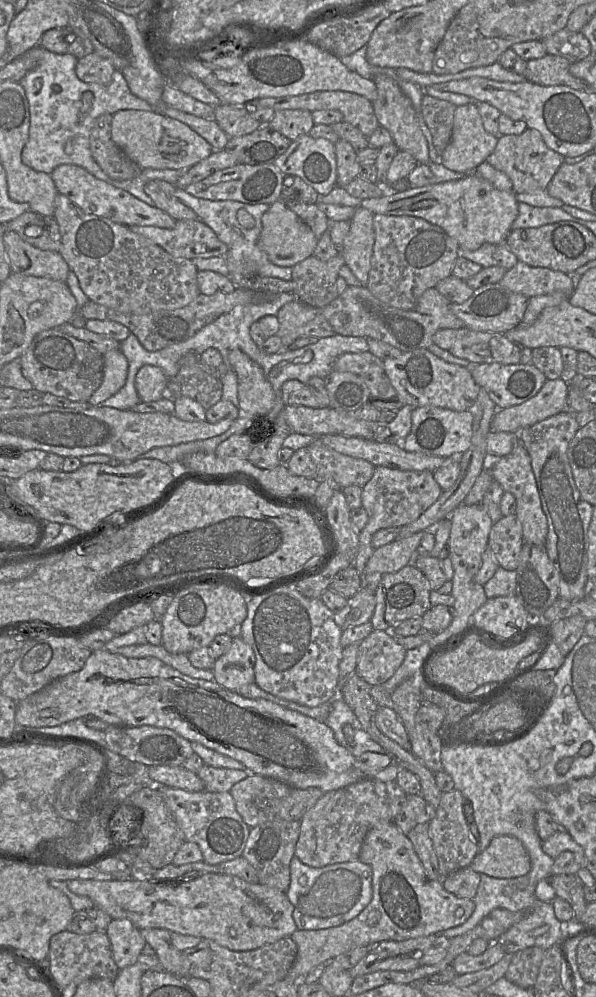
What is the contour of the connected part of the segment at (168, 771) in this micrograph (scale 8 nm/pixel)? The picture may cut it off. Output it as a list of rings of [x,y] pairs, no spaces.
[[[150,766],[148,774],[157,786],[178,788],[189,792],[200,792],[205,789],[204,782],[197,773],[182,766]]]

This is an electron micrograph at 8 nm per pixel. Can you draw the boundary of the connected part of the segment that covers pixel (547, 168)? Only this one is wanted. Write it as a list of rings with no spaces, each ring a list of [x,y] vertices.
[[[526,129],[520,135],[499,136],[494,151],[486,161],[495,169],[505,173],[512,181],[513,192],[521,194],[547,190],[564,159],[562,155],[547,147],[537,130]]]

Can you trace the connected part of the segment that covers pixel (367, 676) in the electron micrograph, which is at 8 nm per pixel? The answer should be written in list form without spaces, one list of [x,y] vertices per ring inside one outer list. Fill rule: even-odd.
[[[373,630],[359,643],[355,673],[371,686],[382,685],[399,668],[406,652],[391,631]]]

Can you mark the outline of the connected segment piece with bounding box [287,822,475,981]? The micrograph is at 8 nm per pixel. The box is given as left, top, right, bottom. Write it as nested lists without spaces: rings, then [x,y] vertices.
[[[394,822],[382,823],[368,831],[358,859],[372,868],[370,903],[358,916],[342,925],[319,930],[297,929],[290,936],[297,945],[297,955],[287,973],[289,978],[304,981],[317,965],[327,964],[356,947],[443,935],[444,931],[466,923],[475,910],[472,899],[459,898],[447,892],[441,880],[427,876],[411,841]]]

